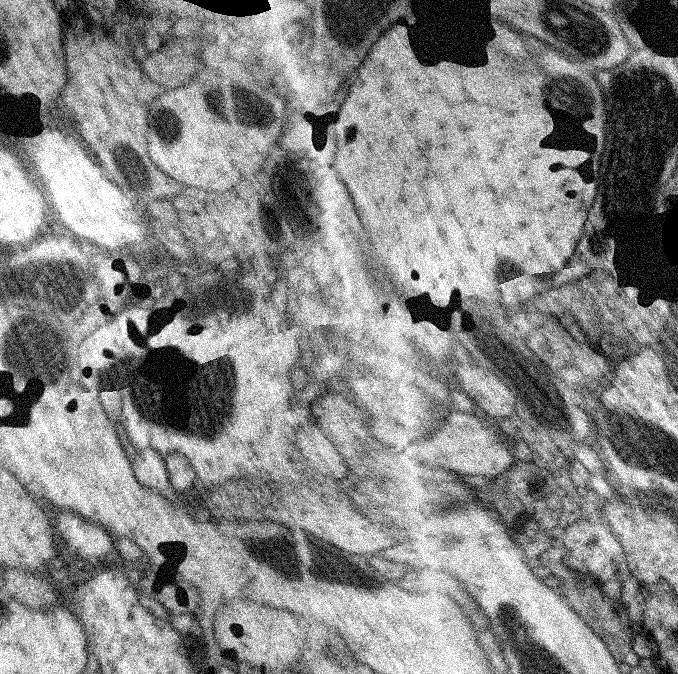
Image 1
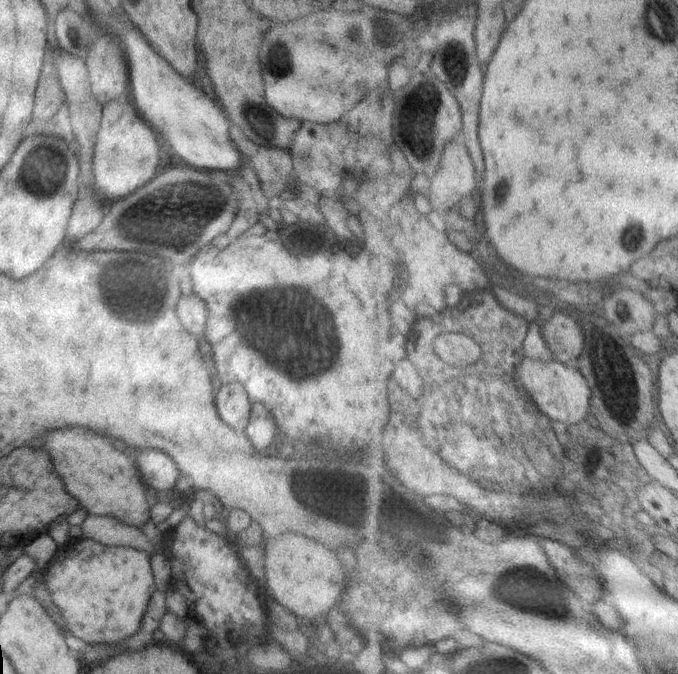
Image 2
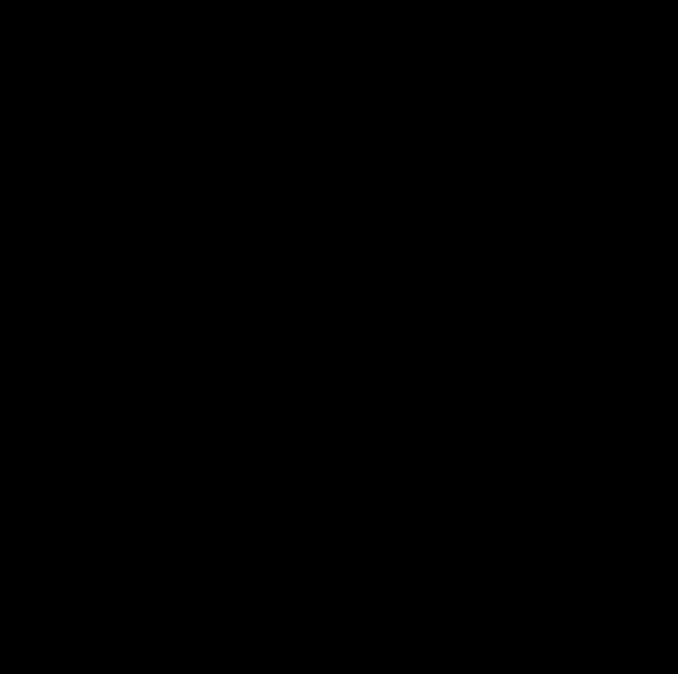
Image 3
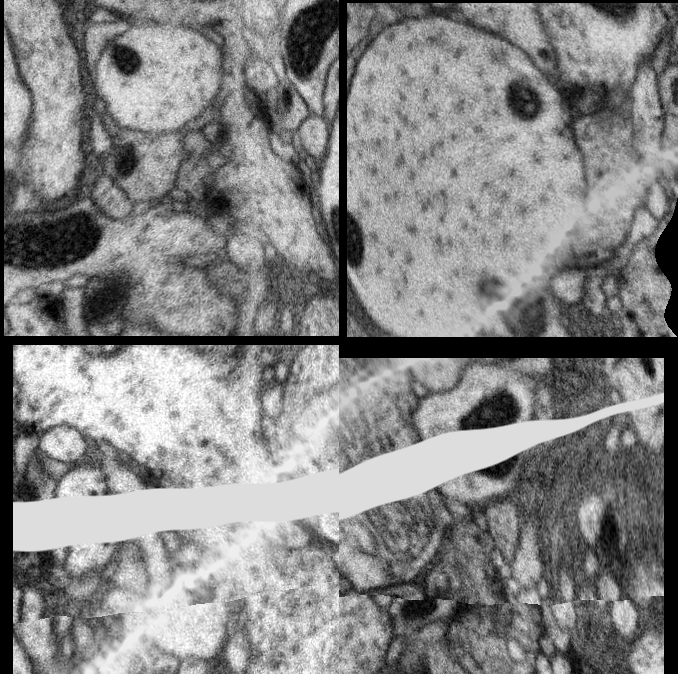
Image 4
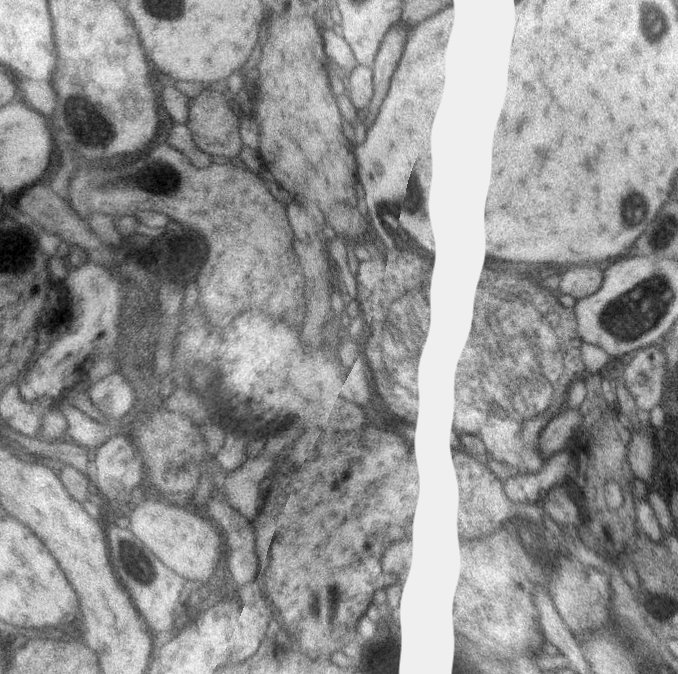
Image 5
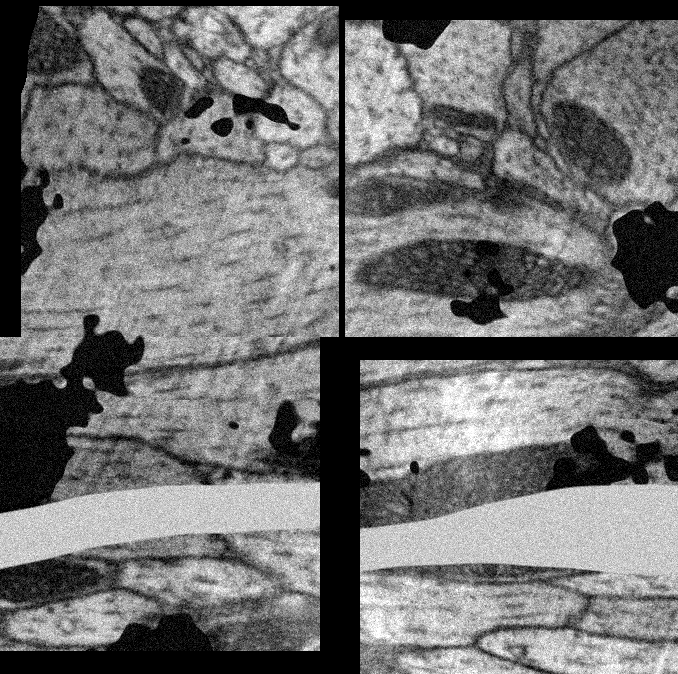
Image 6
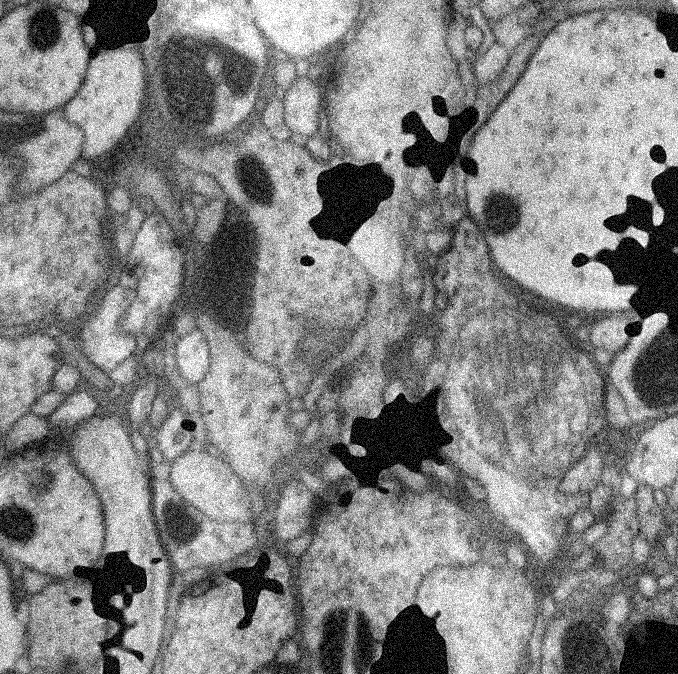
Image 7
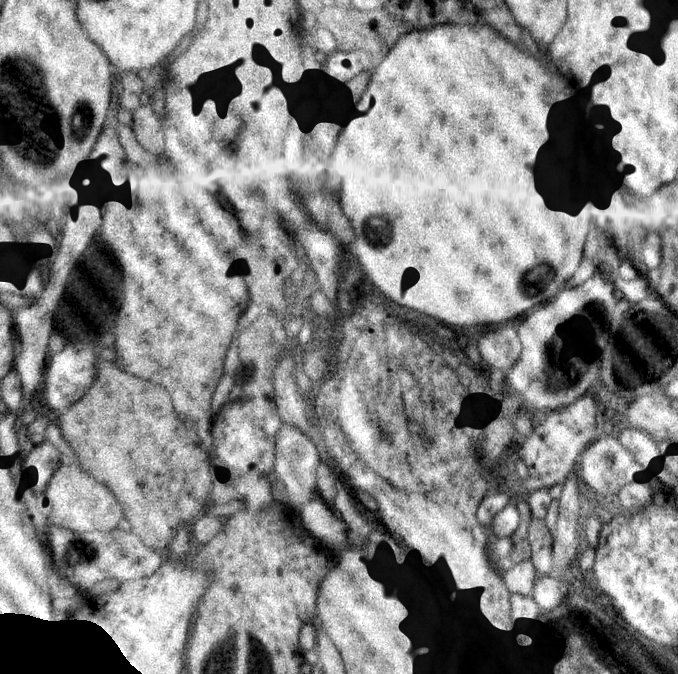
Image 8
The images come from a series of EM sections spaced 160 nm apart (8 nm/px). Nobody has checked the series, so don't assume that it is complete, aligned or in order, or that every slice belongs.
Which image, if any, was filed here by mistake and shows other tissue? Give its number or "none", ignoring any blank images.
6

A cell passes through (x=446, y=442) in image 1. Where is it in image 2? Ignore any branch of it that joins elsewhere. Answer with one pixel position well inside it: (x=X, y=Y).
(x=561, y=393)

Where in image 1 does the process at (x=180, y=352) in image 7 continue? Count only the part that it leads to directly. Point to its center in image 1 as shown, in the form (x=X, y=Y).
(x=150, y=470)

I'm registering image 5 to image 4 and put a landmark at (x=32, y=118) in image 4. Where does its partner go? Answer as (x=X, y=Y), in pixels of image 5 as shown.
(x=87, y=74)

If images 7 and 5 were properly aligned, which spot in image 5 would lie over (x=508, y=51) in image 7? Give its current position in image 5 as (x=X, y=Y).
(x=373, y=64)

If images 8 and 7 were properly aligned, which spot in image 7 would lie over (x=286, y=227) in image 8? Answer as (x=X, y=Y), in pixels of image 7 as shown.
(x=409, y=215)

